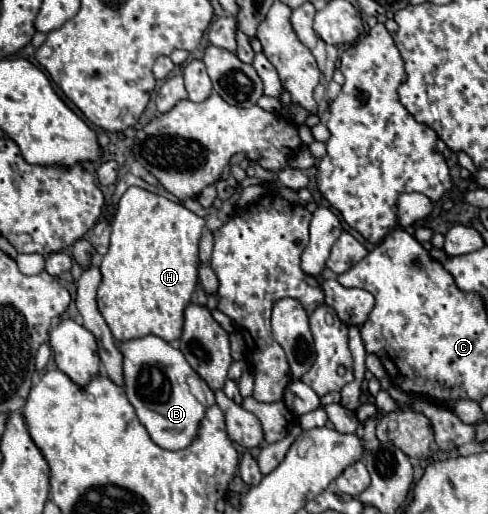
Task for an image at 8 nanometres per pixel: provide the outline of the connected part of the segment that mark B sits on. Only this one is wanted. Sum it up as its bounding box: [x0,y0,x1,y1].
[116,335,214,449]

